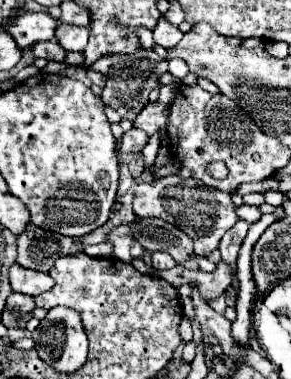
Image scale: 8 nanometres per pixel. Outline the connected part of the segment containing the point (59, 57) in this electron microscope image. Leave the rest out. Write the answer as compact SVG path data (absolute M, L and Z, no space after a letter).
M40 42L32 48L32 54L36 58L44 58L44 60L52 60L52 62L66 60L66 52L64 52L64 48L58 46L58 42Z

